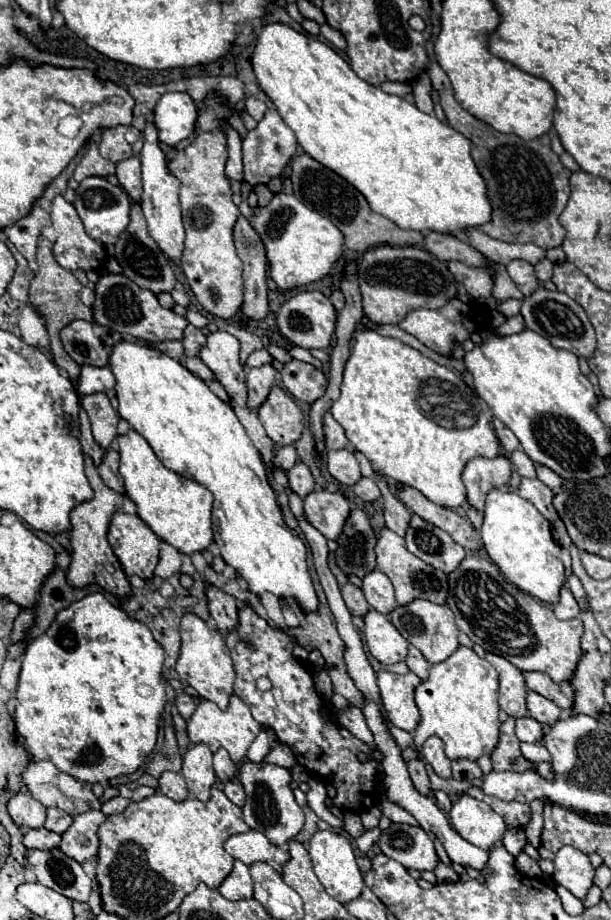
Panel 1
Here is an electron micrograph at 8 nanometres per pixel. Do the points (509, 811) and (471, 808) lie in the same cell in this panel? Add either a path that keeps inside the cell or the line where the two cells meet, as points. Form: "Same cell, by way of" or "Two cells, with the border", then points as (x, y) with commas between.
Two cells, with the border (465, 793), (490, 805), (498, 815), (502, 816), (507, 827)

